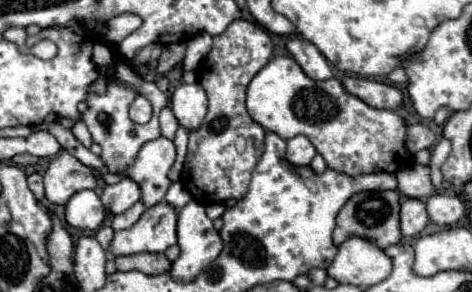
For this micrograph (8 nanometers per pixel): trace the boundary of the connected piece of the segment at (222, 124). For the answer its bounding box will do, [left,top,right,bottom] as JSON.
[182,19,272,205]

